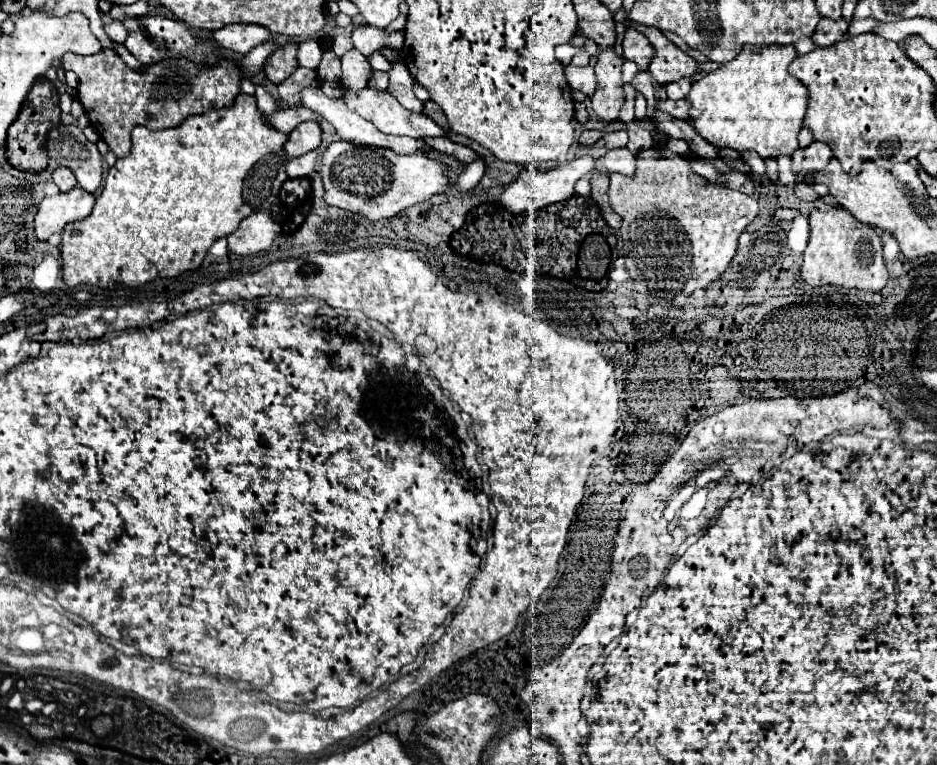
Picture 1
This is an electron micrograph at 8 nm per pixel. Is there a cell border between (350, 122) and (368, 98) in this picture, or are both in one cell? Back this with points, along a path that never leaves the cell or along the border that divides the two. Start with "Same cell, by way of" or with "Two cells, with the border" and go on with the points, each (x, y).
Two cells, with the border (342, 99), (351, 111), (358, 113), (363, 119), (371, 121), (380, 132), (421, 140)

